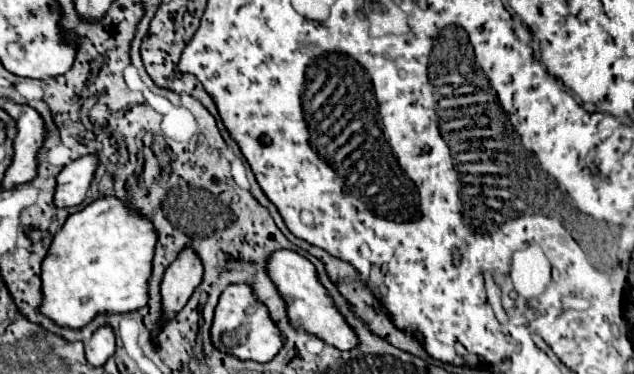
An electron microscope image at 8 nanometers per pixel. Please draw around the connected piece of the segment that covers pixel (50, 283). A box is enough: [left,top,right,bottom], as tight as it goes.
[39,197,157,329]

